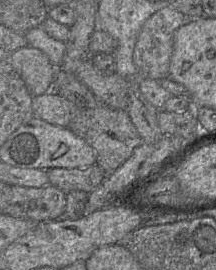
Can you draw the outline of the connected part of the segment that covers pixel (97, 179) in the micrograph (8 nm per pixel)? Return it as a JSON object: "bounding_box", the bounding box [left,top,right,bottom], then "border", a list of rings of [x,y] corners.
{"bounding_box":[47,164,108,193],"border":[[[97,164],[87,168],[52,168],[47,173],[49,184],[65,193],[73,190],[90,193],[108,175]]]}

